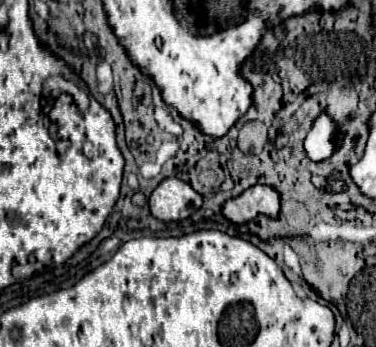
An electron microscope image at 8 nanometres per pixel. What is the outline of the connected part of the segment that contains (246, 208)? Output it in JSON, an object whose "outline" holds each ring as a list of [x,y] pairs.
{"outline":[[[256,184],[222,206],[222,214],[236,225],[250,222],[258,214],[272,220],[280,216],[280,194],[266,184]]]}

